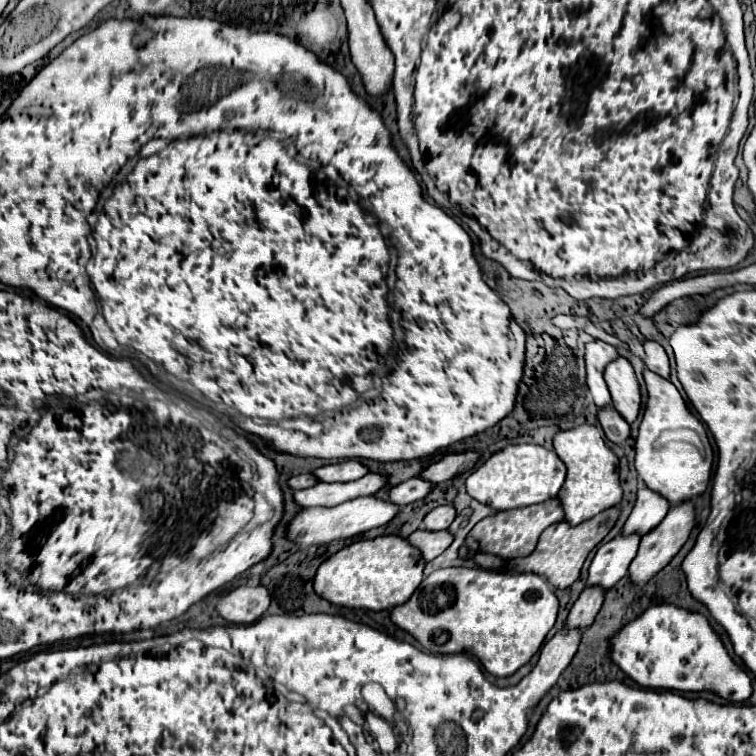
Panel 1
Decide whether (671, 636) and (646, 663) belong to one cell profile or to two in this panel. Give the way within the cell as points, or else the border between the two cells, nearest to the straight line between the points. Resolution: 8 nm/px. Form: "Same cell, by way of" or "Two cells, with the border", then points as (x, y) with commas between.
Same cell, by way of (655, 650)

